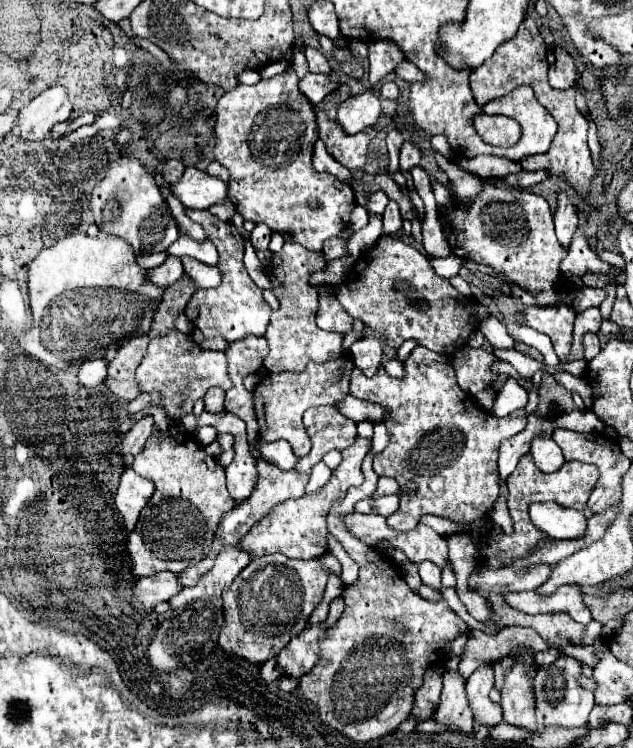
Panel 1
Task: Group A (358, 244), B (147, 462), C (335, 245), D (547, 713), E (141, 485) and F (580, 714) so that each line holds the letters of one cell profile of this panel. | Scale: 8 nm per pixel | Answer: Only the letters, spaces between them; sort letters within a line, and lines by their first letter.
A
B
C
D F
E

